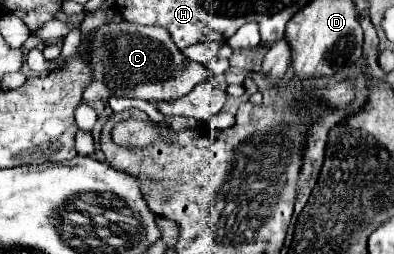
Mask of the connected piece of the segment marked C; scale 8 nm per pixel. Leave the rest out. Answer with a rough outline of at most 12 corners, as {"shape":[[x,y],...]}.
{"shape":[[109,23],[85,103],[177,101],[211,75],[165,29]]}

